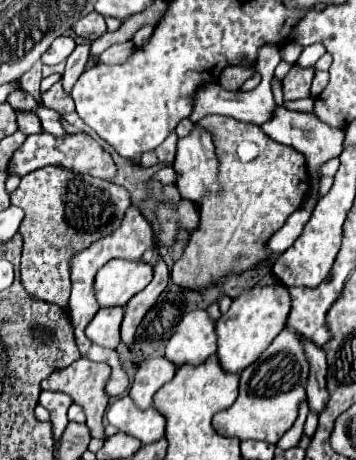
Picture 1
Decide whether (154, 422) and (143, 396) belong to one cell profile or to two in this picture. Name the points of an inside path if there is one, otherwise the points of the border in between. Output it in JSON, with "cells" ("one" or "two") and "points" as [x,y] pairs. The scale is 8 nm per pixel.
{"cells":"two","points":[[127,394],[135,401],[135,404],[140,409],[146,410],[147,408],[152,407]]}

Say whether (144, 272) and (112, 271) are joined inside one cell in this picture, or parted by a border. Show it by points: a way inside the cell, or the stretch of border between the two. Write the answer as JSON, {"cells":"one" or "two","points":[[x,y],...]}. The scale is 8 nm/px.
{"cells":"one","points":[[128,266]]}

